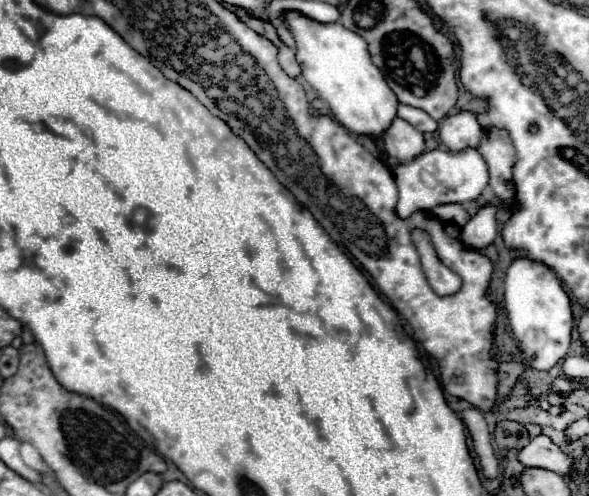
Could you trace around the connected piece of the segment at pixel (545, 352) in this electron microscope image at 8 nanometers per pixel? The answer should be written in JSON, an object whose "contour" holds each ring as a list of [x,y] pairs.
{"contour":[[[526,256],[516,258],[506,270],[504,304],[512,332],[516,340],[520,340],[524,358],[532,368],[550,370],[560,358],[566,356],[572,332],[572,308],[570,298],[562,290],[554,270]]]}

